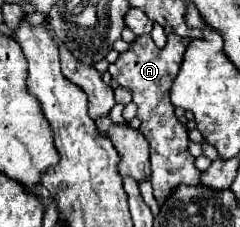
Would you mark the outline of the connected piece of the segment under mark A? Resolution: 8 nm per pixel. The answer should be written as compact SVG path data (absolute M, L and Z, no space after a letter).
M168 33L168 43L160 49L150 35L140 35L136 41L130 43L130 47L120 53L118 61L110 65L112 79L118 81L118 85L126 87L132 93L132 101L138 105L138 119L142 121L140 131L144 133L148 145L150 145L150 163L152 163L152 187L154 197L162 201L176 185L198 185L200 183L200 171L194 165L194 157L188 151L188 129L184 123L178 121L174 115L174 105L170 103L170 87L180 71L180 63L184 57L184 49L188 45L188 39Z

